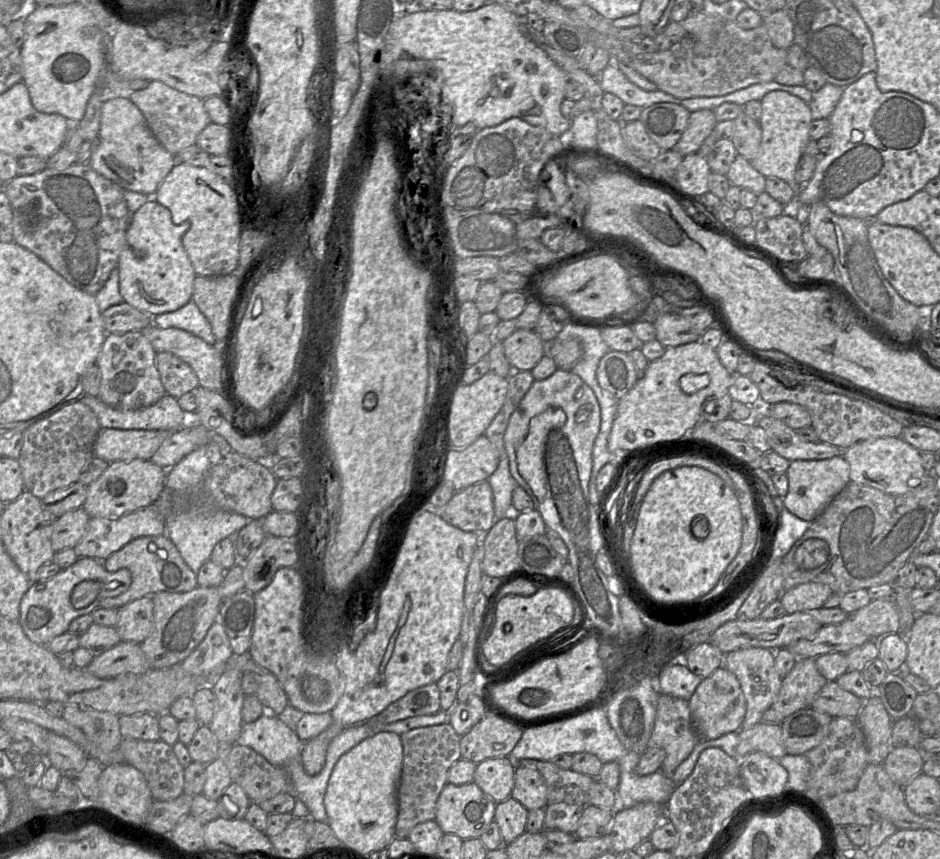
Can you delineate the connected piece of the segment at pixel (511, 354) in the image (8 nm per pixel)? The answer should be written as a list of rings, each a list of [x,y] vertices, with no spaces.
[[[516,329],[503,342],[513,371],[531,371],[547,353],[547,345],[534,330]]]

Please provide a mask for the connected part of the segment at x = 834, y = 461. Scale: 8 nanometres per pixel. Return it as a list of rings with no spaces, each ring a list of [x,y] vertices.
[[[842,455],[822,460],[790,461],[784,507],[801,520],[813,522],[850,482],[850,466]]]

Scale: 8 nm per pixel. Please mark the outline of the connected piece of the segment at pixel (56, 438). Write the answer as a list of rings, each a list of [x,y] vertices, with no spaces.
[[[82,401],[64,406],[27,427],[17,459],[22,471],[24,491],[42,499],[57,489],[77,483],[82,470],[94,458],[93,447],[100,430],[96,414]]]

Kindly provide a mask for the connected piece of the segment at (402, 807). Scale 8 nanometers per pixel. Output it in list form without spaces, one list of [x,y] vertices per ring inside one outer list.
[[[450,723],[412,729],[400,735],[403,745],[402,774],[398,789],[398,816],[395,825],[395,837],[408,839],[411,830],[419,823],[435,820],[436,802],[447,781],[450,767],[461,759],[461,736]]]

